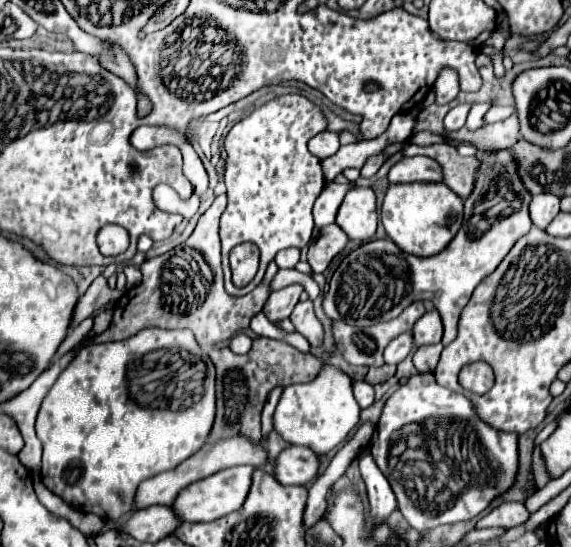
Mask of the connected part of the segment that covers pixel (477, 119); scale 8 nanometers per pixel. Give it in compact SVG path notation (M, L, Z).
M478 102L472 106L470 114L468 114L468 120L470 120L470 130L480 130L486 126L484 122L484 114L492 108L494 104L492 102Z

